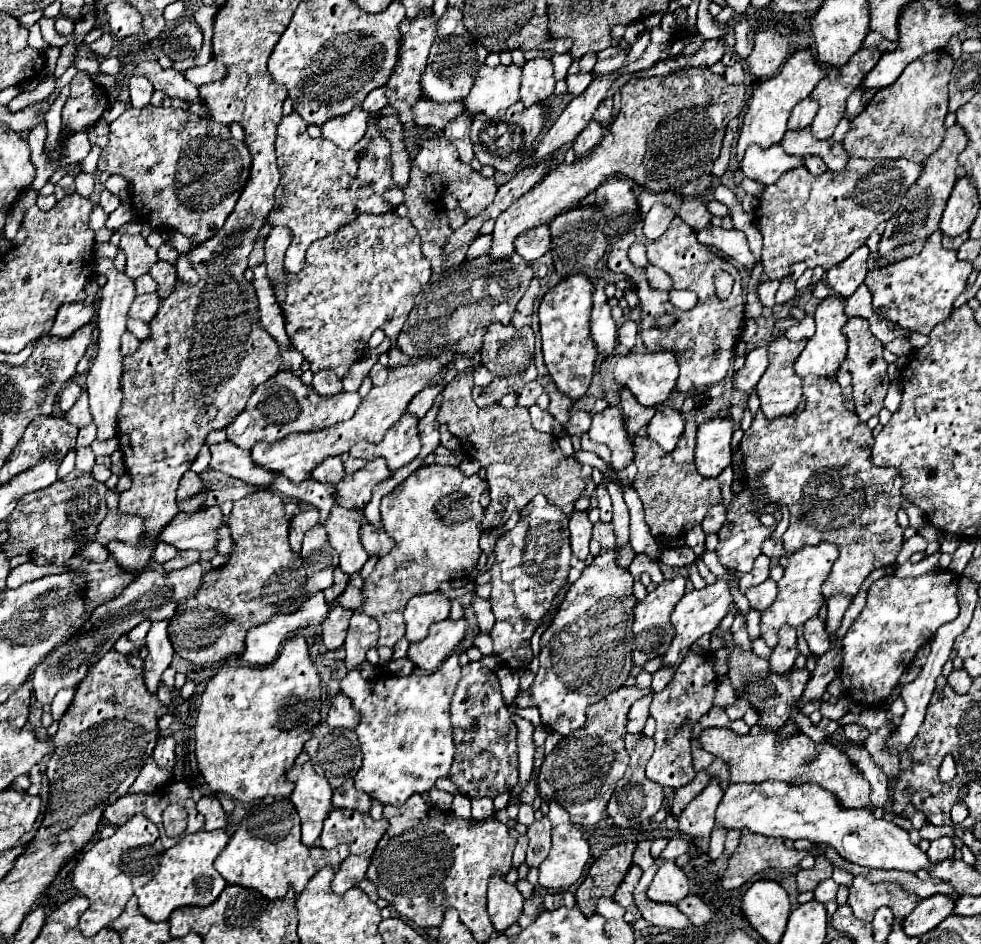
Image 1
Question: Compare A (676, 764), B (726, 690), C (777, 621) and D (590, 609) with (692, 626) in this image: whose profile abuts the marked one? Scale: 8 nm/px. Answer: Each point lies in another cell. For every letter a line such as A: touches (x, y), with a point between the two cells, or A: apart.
A: touches (684, 657)
B: apart
C: apart
D: apart

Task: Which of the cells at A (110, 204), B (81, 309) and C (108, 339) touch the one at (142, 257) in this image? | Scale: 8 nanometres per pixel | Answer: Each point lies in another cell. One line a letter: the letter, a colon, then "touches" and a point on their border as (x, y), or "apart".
A: apart
B: apart
C: touches (128, 276)

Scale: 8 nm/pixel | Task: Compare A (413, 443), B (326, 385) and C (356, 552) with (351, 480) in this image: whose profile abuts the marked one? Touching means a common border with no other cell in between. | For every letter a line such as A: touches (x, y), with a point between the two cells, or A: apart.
A: touches (381, 458)
B: apart
C: touches (347, 507)

